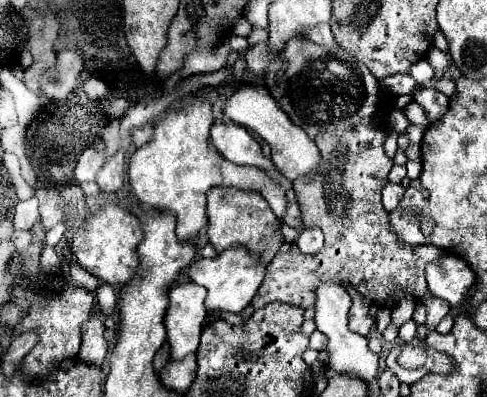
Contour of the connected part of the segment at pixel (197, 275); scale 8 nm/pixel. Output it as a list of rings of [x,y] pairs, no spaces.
[[[233,245],[233,247],[225,249],[223,253],[219,253],[215,259],[197,259],[187,269],[187,275],[193,283],[199,283],[207,289],[207,297],[205,297],[207,311],[239,313],[251,303],[253,295],[257,293],[257,289],[265,277],[265,263],[261,263],[259,257],[249,253],[245,247]]]

